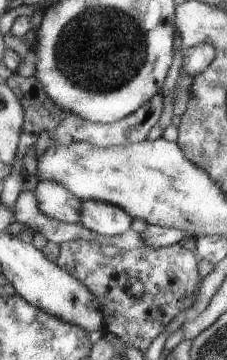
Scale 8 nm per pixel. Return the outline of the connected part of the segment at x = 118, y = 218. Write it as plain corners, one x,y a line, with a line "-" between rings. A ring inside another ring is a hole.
88,200
83,201
81,223
96,233
113,236
122,235
132,229
134,218
113,203

